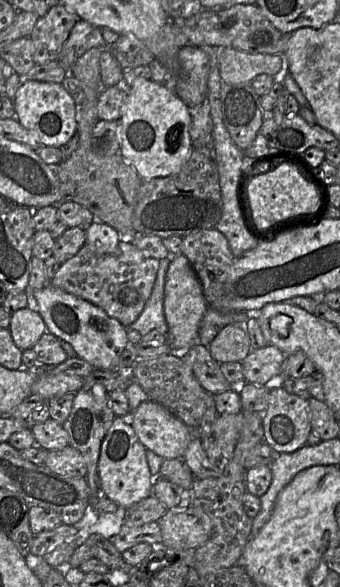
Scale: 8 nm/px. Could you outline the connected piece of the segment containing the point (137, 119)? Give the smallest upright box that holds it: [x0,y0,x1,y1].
[117,78,193,179]

